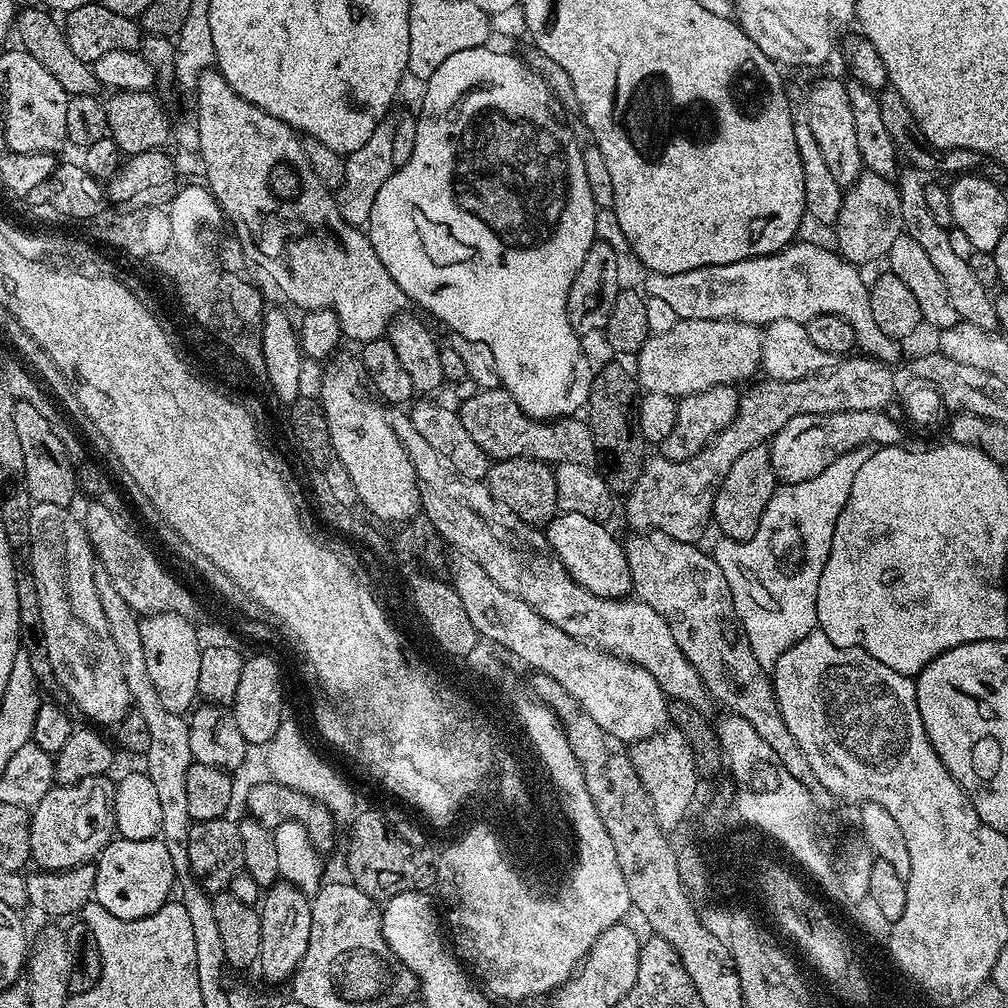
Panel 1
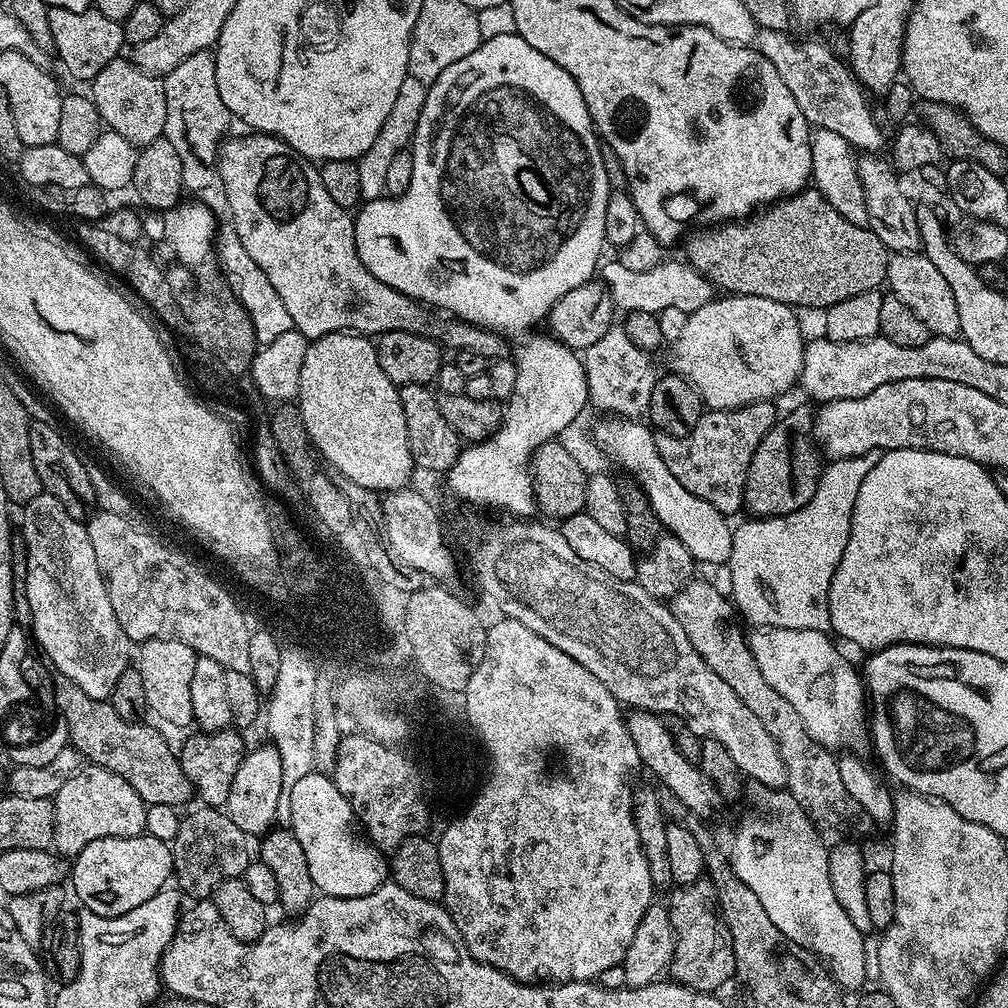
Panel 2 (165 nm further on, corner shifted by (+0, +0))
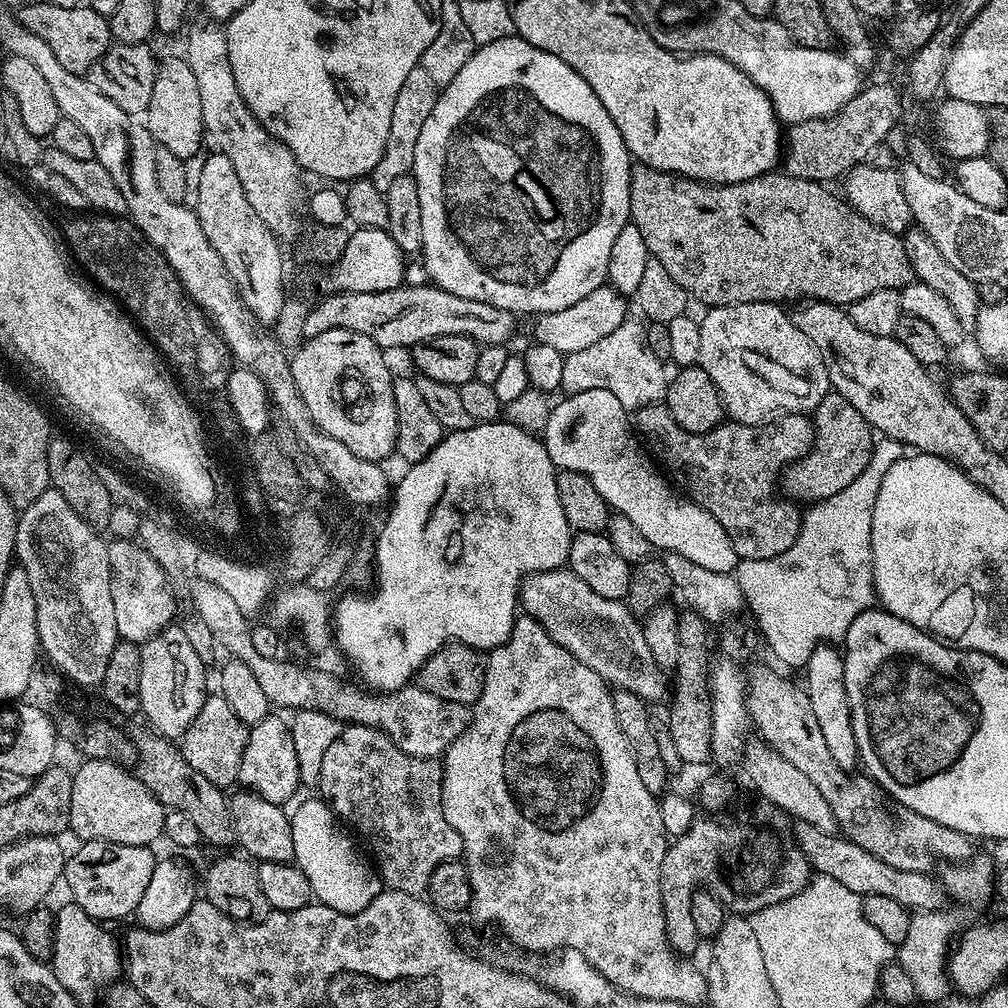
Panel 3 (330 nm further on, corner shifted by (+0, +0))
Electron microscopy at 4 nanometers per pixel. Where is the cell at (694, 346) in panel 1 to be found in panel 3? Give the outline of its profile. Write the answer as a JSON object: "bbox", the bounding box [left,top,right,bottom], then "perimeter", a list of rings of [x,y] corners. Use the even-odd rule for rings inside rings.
{"bbox":[698,300,829,426],"perimeter":[[[767,300],[762,302],[746,302],[745,304],[731,304],[721,308],[709,307],[705,311],[708,313],[705,314],[704,320],[701,319],[699,321],[700,333],[702,334],[702,350],[700,351],[700,363],[698,366],[702,370],[706,370],[706,374],[710,374],[714,386],[718,386],[718,394],[724,403],[725,413],[737,424],[760,426],[765,422],[771,421],[773,418],[779,417],[781,414],[808,414],[811,413],[811,408],[817,407],[816,409],[819,409],[829,395],[828,371],[826,370],[826,362],[822,358],[822,354],[816,349],[816,344],[812,339],[802,330],[798,330],[798,326],[792,321],[791,315],[787,311],[784,313],[780,308],[783,307],[779,303]]]}

